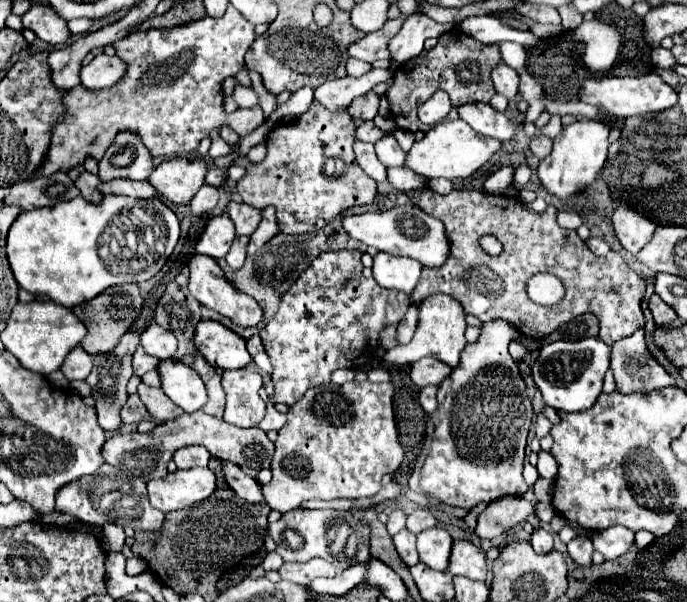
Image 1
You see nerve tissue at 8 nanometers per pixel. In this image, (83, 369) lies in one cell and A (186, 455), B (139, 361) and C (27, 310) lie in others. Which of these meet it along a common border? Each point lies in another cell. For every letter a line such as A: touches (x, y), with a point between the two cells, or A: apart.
A: apart
B: apart
C: touches (68, 353)

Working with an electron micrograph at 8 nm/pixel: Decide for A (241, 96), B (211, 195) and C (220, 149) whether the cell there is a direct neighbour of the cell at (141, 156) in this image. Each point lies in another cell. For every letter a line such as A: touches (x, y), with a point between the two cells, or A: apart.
A: apart
B: apart
C: apart

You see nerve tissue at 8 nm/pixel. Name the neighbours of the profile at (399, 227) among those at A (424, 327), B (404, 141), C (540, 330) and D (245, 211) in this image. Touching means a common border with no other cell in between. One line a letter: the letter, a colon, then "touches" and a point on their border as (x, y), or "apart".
A: apart
B: apart
C: touches (444, 229)
D: apart

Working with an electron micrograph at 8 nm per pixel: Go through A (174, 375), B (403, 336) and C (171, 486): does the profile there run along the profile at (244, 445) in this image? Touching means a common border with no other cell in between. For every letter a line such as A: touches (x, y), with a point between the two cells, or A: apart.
A: touches (193, 411)
B: apart
C: touches (156, 478)

